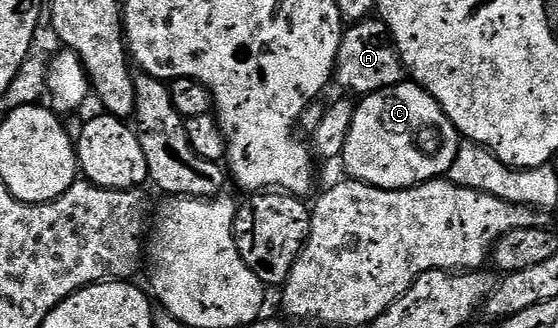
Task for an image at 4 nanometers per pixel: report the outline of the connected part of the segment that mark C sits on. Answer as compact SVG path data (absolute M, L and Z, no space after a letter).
M406 79L400 85L366 93L356 102L351 119L351 131L347 131L347 143L343 147L339 161L345 164L350 178L374 185L380 189L410 189L422 185L424 181L444 178L451 163L455 163L457 148L462 138L457 128L447 119L443 107L421 85Z

